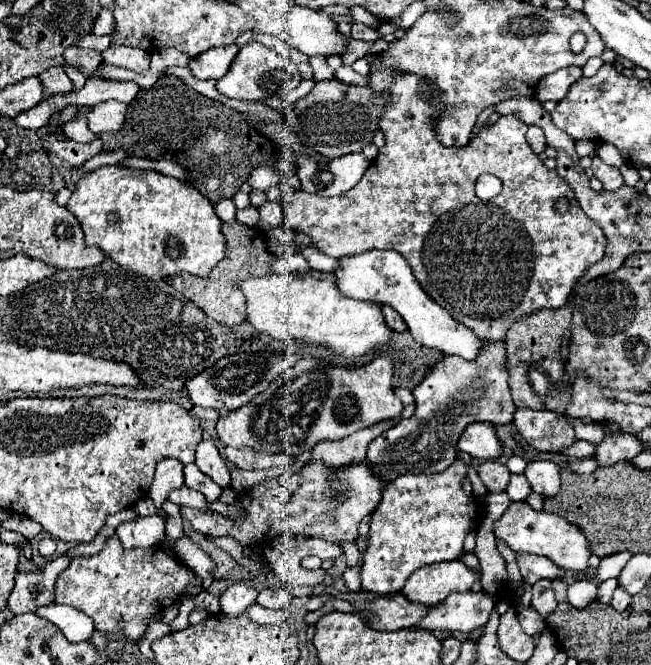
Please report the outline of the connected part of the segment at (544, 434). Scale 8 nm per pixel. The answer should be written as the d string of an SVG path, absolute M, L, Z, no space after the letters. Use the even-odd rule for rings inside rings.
M517 408L513 418L519 434L541 452L563 452L575 442L571 424L551 410Z

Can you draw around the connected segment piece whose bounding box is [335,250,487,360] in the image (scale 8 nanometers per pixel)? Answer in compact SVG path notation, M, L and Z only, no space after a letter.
M369 250L363 254L341 258L335 278L339 290L349 298L369 300L379 306L389 304L393 310L401 314L401 318L409 326L409 332L419 344L435 348L445 356L461 356L465 360L475 360L477 354L483 350L483 344L487 342L479 338L475 332L467 330L467 326L463 326L461 322L455 322L447 310L435 304L435 300L421 290L407 260L399 256L395 250Z

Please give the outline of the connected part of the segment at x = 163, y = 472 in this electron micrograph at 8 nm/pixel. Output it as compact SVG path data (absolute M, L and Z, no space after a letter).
M165 458L157 464L157 470L155 470L155 480L149 488L149 496L153 498L153 502L160 514L165 515L162 509L162 504L167 500L169 492L171 490L177 490L177 488L183 488L185 482L183 482L183 464L177 462L177 460L171 460L171 458Z

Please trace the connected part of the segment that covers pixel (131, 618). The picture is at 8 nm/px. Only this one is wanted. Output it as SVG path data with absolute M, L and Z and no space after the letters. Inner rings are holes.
M113 536L99 554L73 558L55 582L53 604L69 604L85 612L99 632L123 634L129 640L137 640L145 634L147 626L155 622L159 612L187 594L193 580L193 570L189 570L167 544L125 550L117 536Z

